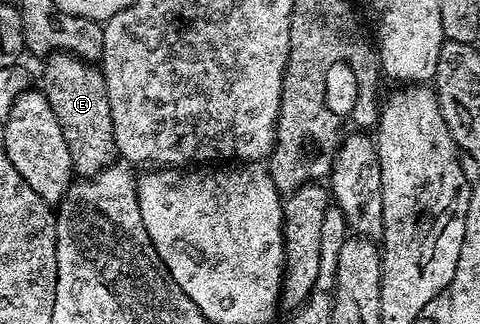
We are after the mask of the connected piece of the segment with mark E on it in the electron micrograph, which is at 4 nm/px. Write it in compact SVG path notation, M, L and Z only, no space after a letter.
M64 51L46 56L43 63L41 90L49 101L49 109L61 125L65 145L69 145L71 169L76 176L90 177L101 173L116 162L117 152L113 137L113 109L109 109L109 89L102 70L94 62L78 59Z

